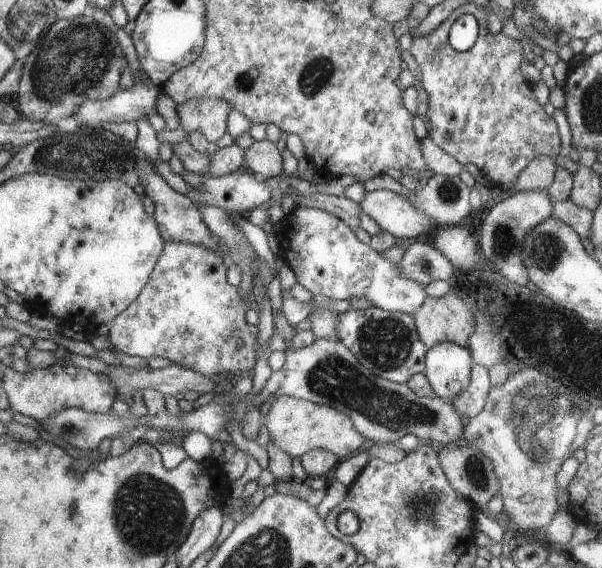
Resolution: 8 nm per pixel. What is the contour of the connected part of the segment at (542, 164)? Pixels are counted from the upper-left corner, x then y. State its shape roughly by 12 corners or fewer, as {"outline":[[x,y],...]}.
{"outline":[[540,155],[520,171],[511,191],[547,191],[557,170]]}

